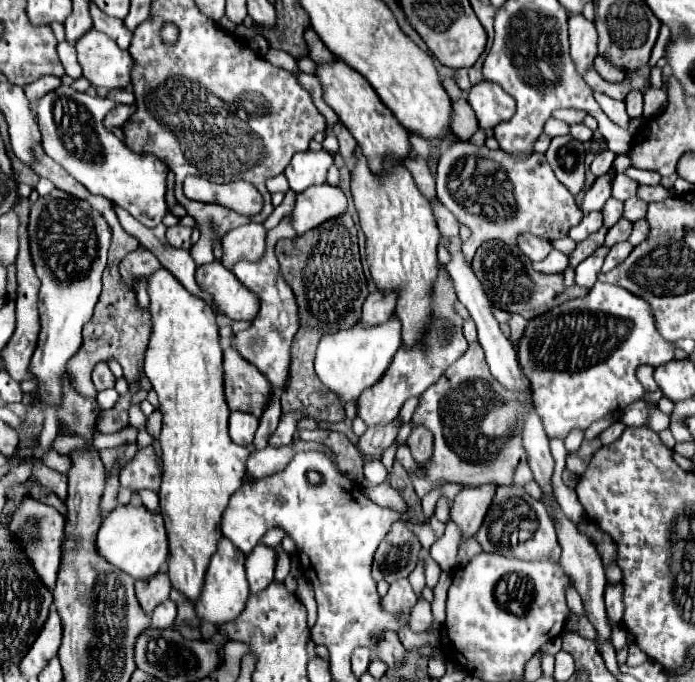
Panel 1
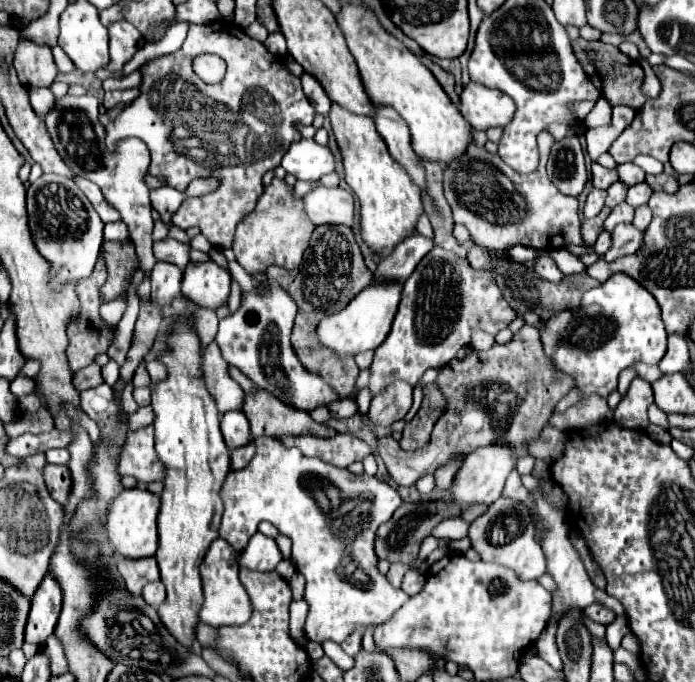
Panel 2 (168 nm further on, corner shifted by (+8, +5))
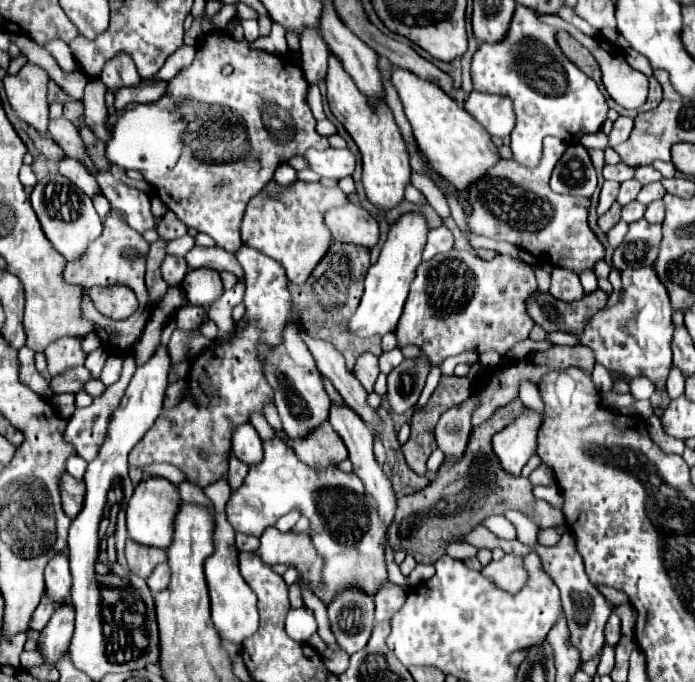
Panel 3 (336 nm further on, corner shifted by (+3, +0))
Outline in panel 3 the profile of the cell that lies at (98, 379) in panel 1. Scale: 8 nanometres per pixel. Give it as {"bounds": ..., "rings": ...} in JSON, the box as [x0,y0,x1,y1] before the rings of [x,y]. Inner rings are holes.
{"bounds":[50,367,92,393],"rings":[[[70,367],[68,371],[52,377],[50,387],[54,389],[54,393],[78,393],[88,379],[92,377],[86,367]]]}

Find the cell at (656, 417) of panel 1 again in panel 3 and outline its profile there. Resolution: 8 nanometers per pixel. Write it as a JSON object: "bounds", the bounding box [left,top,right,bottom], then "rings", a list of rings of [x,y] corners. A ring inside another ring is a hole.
{"bounds":[630,377,654,399],"rings":[[[634,377],[630,381],[630,393],[636,397],[636,399],[650,399],[650,395],[654,393],[654,383],[646,377]]]}

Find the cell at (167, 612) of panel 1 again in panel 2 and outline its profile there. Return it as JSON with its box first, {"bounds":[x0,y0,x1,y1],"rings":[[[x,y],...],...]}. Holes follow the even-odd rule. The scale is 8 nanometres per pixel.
{"bounds":[143,582,165,608],"rings":[[[153,582],[153,584],[145,586],[145,590],[143,590],[143,600],[145,600],[149,606],[157,608],[157,606],[165,600],[165,586],[163,586],[161,582]]]}

